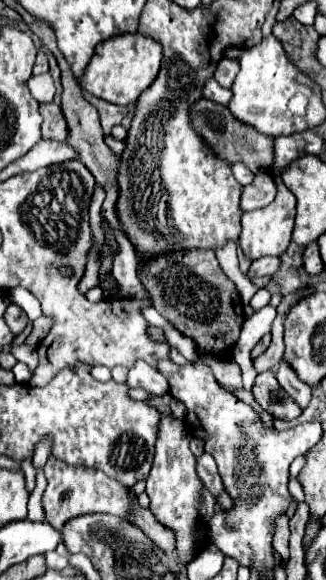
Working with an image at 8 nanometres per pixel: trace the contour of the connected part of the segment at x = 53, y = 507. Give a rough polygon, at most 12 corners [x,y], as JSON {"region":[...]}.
{"region":[[48,457],[46,519],[128,519],[130,493],[100,469]]}

